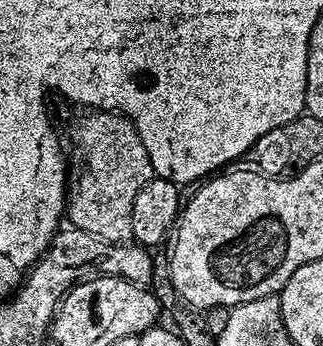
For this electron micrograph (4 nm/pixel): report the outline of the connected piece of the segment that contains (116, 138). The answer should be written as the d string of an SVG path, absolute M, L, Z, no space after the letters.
M111 111L81 113L84 114L74 118L68 125L66 161L70 172L66 177L66 221L71 228L86 231L86 235L94 235L100 241L123 245L132 241L130 211L134 211L134 199L154 176L150 155L146 155L146 147L128 118Z

